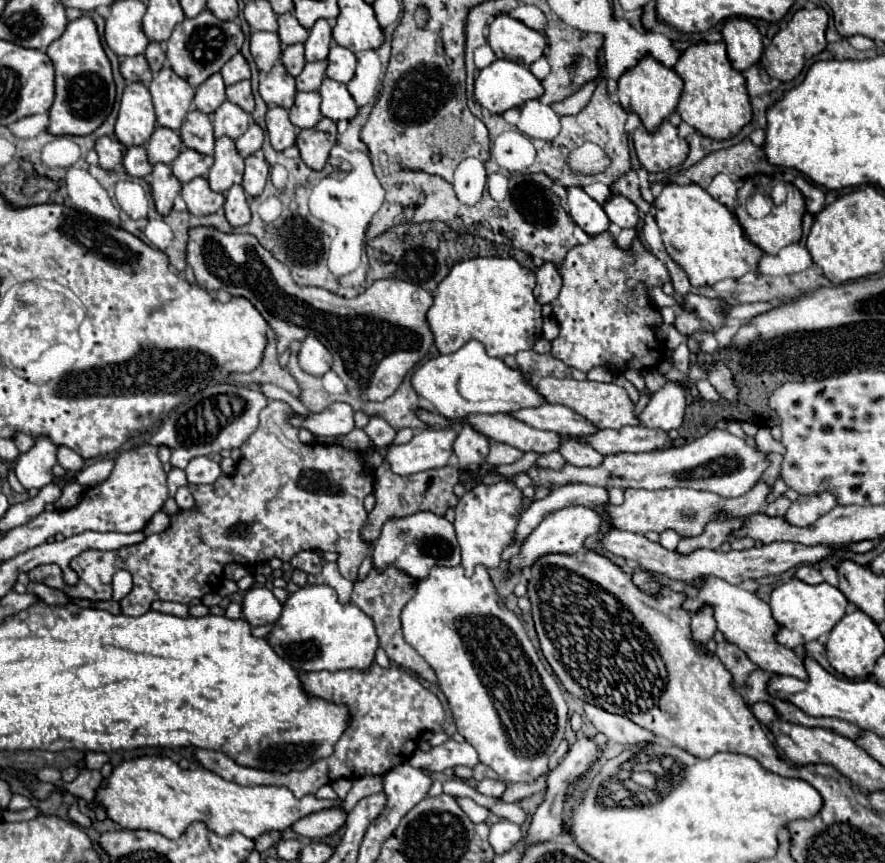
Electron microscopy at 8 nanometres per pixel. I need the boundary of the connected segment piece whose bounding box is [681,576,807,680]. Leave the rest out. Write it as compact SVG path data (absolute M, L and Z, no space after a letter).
M705 576L703 584L695 588L697 594L695 596L685 596L683 606L689 614L699 612L703 606L711 606L715 620L717 620L717 630L725 636L727 642L737 644L753 664L757 664L761 670L773 672L773 674L789 674L795 676L799 680L807 680L807 672L803 666L803 656L795 654L793 650L781 646L775 640L775 632L779 630L777 622L771 616L771 608L767 602L759 600L753 592L743 590L741 586L729 584L721 578L713 578L713 576Z

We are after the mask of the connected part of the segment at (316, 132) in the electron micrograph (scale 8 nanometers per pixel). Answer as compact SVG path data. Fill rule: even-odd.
M323 118L315 128L301 130L297 134L295 146L301 152L301 160L309 168L323 170L323 166L329 158L329 150L333 148L335 142L337 142L337 126L333 120Z

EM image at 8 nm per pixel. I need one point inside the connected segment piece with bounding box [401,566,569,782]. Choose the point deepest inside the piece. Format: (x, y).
(506, 705)

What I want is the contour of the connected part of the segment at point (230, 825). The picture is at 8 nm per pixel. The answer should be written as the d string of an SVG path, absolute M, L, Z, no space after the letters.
M143 756L129 762L121 762L113 768L113 774L105 778L103 788L97 792L95 804L105 806L107 816L121 824L127 830L151 830L165 838L179 838L189 824L193 822L205 822L205 826L215 832L217 836L229 836L233 832L241 832L243 836L255 840L265 832L283 832L285 828L293 826L299 818L325 810L325 808L341 808L343 800L321 800L315 794L295 798L293 792L285 786L241 786L237 782L223 780L211 770L197 768L197 770L181 770L171 758L159 758L159 756Z

